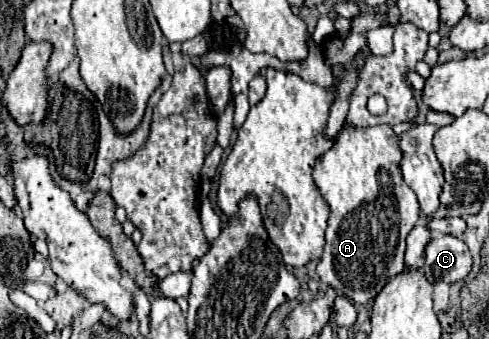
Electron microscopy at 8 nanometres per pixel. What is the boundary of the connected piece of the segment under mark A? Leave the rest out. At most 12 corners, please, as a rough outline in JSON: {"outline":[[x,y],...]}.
{"outline":[[346,123],[316,161],[318,277],[368,303],[420,219],[390,125]]}

